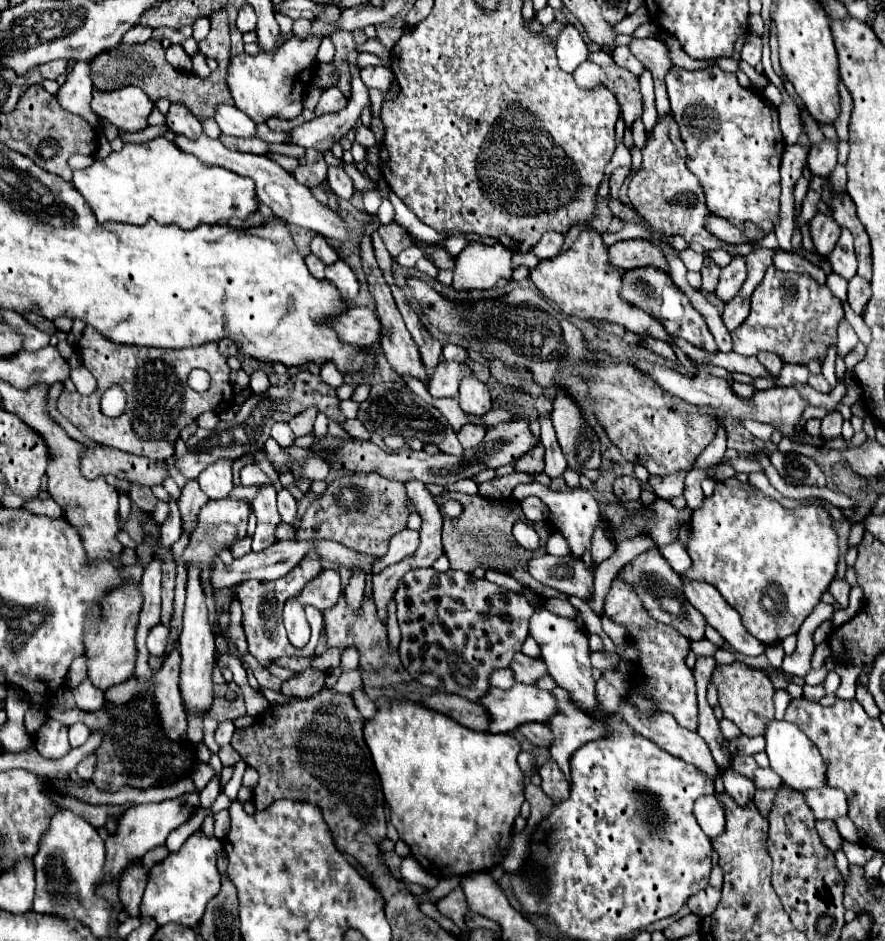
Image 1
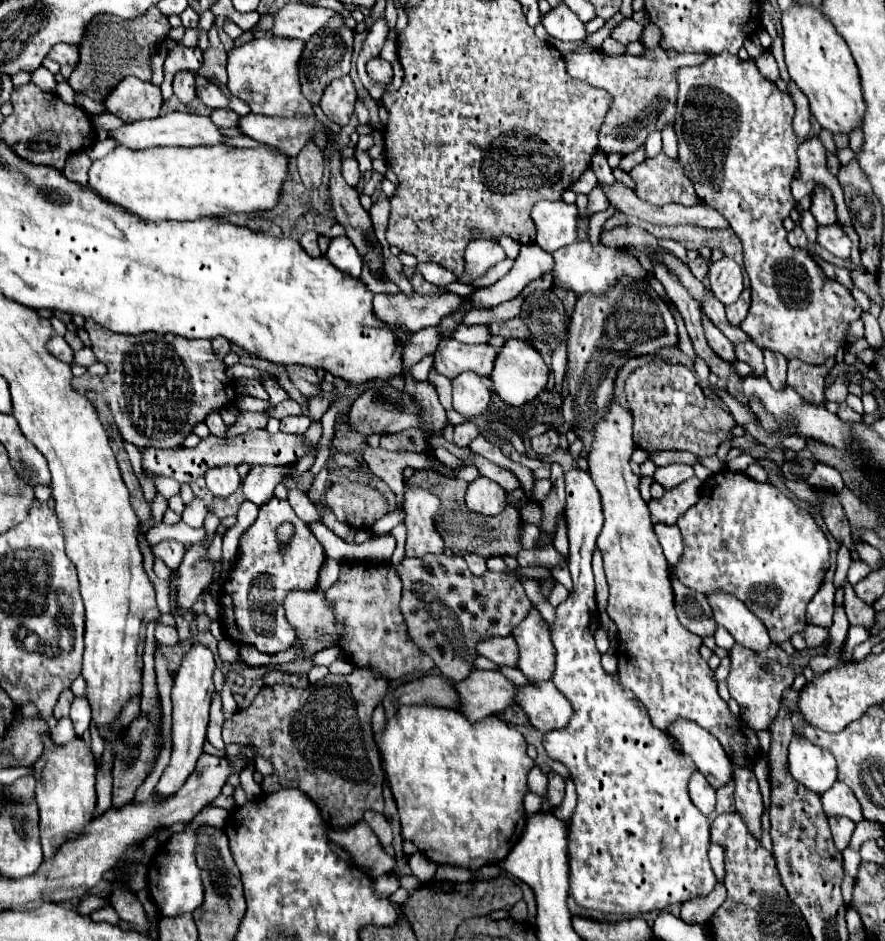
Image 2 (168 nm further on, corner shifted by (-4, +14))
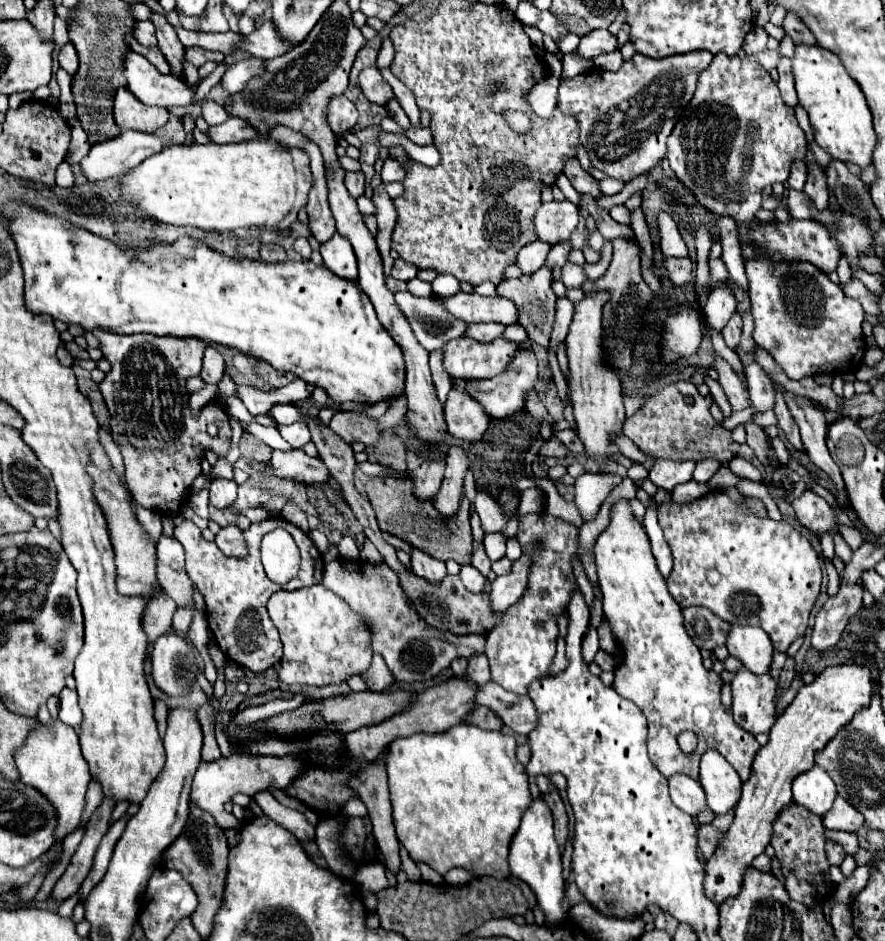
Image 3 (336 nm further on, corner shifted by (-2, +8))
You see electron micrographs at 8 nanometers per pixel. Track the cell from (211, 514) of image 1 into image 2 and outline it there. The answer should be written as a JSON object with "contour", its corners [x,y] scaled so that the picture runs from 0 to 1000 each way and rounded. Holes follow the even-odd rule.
{"contour":[[[285,496],[273,511],[276,528],[289,537],[310,528],[310,518],[321,509],[325,496]]]}

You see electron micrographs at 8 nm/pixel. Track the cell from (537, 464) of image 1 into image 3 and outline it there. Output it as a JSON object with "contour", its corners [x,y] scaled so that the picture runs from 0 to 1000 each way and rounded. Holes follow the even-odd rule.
{"contour":[[[624,464],[619,471],[615,471],[610,475],[610,484],[612,486],[640,486],[642,484],[642,477],[640,477],[640,473],[633,467]]]}

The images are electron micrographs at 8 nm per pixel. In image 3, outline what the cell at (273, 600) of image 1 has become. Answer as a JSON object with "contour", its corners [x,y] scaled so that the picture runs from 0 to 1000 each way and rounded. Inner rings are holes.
{"contour":[[[208,552],[206,558],[197,560],[197,571],[208,579],[210,583],[210,609],[215,611],[215,615],[219,617],[219,622],[224,624],[226,632],[231,634],[231,643],[233,643],[233,651],[235,651],[235,664],[240,668],[240,675],[246,681],[246,688],[251,690],[251,694],[262,700],[264,705],[287,713],[287,715],[296,715],[303,709],[310,709],[316,698],[319,698],[319,683],[314,677],[314,671],[310,668],[310,662],[303,656],[301,649],[301,639],[307,630],[312,630],[314,626],[341,626],[355,620],[364,617],[364,590],[359,588],[359,583],[355,581],[355,577],[350,575],[348,569],[344,569],[332,556],[323,554],[323,552],[303,552],[298,556],[292,558],[282,558],[282,562],[276,564],[278,569],[278,577],[280,577],[280,592],[278,594],[267,594],[267,592],[255,592],[244,577],[237,577],[233,573],[228,573],[226,562]],[[312,560],[323,562],[332,575],[337,577],[339,590],[341,590],[341,600],[339,607],[334,611],[334,615],[325,617],[323,622],[312,622],[307,620],[294,598],[294,575],[298,571],[298,566],[310,564]]]}

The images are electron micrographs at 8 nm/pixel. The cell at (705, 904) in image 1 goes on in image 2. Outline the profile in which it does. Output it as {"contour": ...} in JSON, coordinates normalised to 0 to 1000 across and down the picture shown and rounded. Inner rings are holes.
{"contour":[[[811,936],[807,947],[800,949],[798,953],[786,953],[786,955],[771,960],[768,974],[777,981],[798,981],[802,972],[818,960],[818,955],[820,955],[820,945],[818,945],[818,938]]]}

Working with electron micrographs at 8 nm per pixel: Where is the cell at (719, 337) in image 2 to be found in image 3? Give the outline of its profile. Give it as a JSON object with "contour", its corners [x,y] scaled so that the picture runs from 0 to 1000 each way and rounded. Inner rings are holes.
{"contour":[[[807,379],[809,386],[809,394],[814,399],[814,409],[827,430],[827,437],[838,437],[843,433],[847,433],[847,424],[845,424],[845,416],[838,409],[838,405],[834,403],[834,399],[827,394],[827,390],[816,382],[816,379]]]}

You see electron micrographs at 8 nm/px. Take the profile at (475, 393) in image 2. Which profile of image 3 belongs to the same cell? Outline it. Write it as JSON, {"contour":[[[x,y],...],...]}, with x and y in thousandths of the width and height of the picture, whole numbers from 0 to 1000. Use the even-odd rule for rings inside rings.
{"contour":[[[511,413],[502,430],[502,443],[506,450],[506,460],[524,469],[542,469],[551,456],[554,443],[545,433],[524,416]]]}

